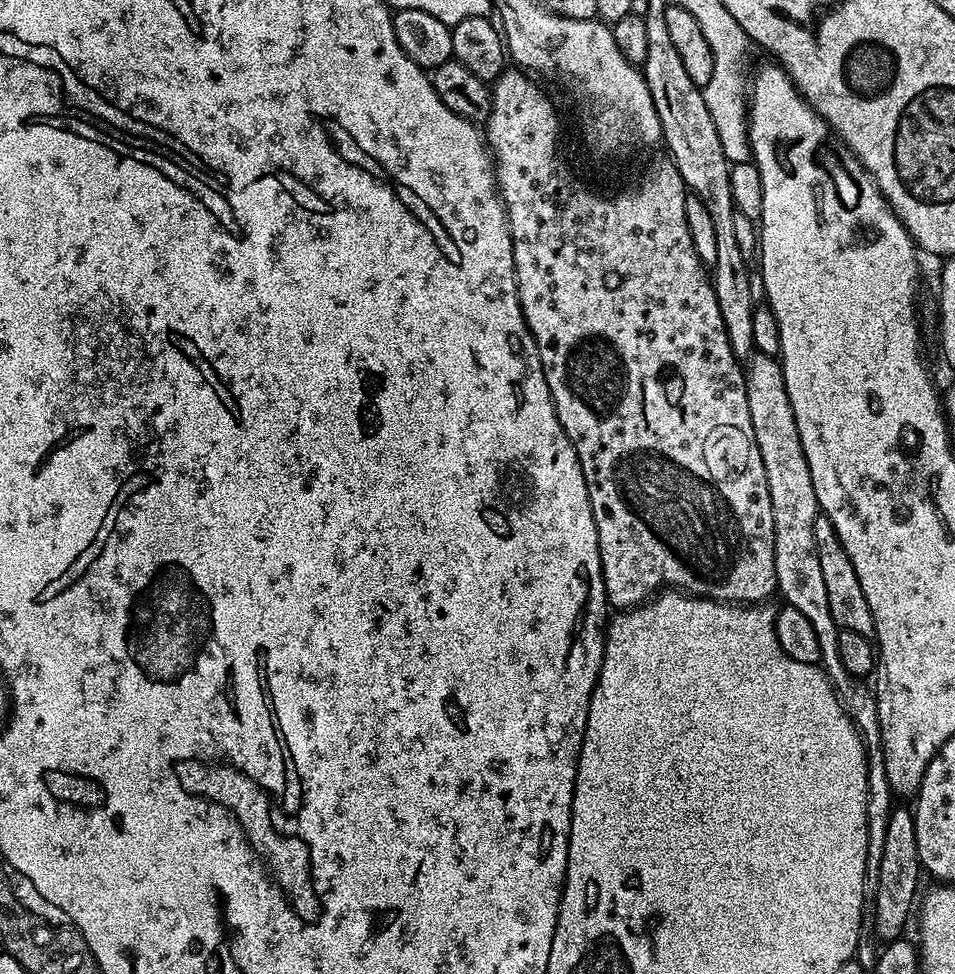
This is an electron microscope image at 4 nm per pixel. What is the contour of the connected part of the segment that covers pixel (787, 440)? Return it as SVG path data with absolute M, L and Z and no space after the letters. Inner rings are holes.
M756 350L747 357L743 371L750 422L754 426L758 450L762 454L762 466L766 466L766 486L770 486L770 506L774 510L776 592L784 604L794 606L794 610L799 610L810 621L810 626L814 626L814 634L818 634L822 667L828 674L828 681L836 691L844 713L856 727L866 754L868 845L864 899L870 902L874 894L878 894L878 865L882 863L882 849L886 847L886 822L894 807L894 793L886 778L886 762L882 754L882 726L878 726L876 694L869 685L867 688L863 679L850 674L839 658L838 638L841 629L836 627L834 614L830 614L830 598L826 594L822 562L818 562L818 546L814 542L814 522L821 511L814 494L814 481L810 479L810 466L806 466L806 454L802 454L802 438L798 438L798 426L794 426L794 410L790 410L790 398L786 398L782 366L775 355L767 356Z

